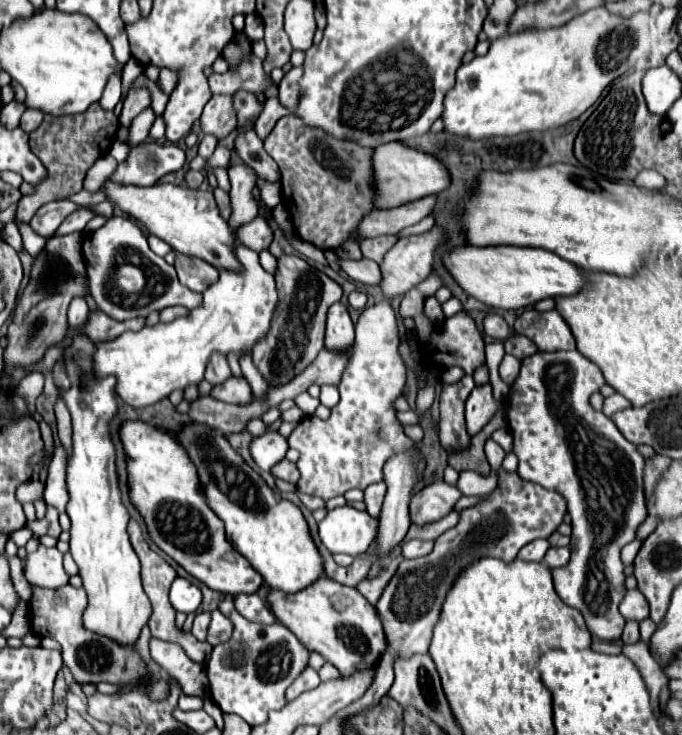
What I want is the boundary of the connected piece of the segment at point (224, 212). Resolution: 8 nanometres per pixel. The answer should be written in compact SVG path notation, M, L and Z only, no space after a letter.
M217 187L214 190L214 197L217 203L217 206L220 211L220 215L228 220L231 216L231 204L230 204L230 196L229 192L225 192Z

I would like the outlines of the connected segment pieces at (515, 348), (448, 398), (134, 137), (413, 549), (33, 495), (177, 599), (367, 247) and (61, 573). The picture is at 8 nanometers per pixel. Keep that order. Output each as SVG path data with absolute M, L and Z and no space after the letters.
M515 336L515 338L511 338L511 340L505 342L505 352L511 354L511 356L515 356L515 358L519 358L519 360L523 360L525 356L535 354L537 352L537 346L529 338Z
M463 376L457 384L443 384L441 388L439 440L449 452L463 450L469 446L469 434L465 430L465 400L469 398L473 388L473 376Z
M151 106L145 108L145 110L133 120L133 124L129 126L129 144L137 146L137 144L145 142L147 136L149 136L151 126L153 126L153 122L155 122L155 118L157 118L157 114L153 112L153 108L151 108Z
M409 540L403 544L403 556L405 558L419 558L433 550L433 542L429 540Z
M27 480L27 482L18 487L16 497L21 504L23 502L35 502L35 500L43 498L43 490L45 490L43 482L39 482L39 480Z
M175 578L175 582L171 584L169 600L177 612L189 614L195 612L201 604L201 590L185 578Z
M377 236L377 238L371 238L371 240L363 240L361 252L363 252L365 258L381 262L385 252L393 246L393 242L397 242L397 236Z
M39 544L39 548L27 556L25 578L29 584L39 588L61 588L69 582L67 572L63 570L63 554L57 548L47 548Z

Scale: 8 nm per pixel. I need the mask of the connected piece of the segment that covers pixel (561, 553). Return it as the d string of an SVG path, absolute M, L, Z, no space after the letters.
M549 548L545 554L545 564L549 568L559 568L569 562L569 548Z

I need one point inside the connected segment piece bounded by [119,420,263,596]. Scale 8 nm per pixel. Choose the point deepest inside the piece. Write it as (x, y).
(163, 486)

